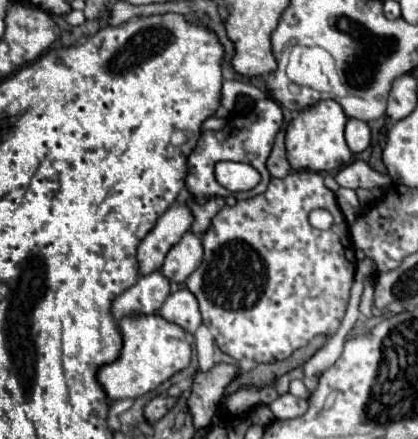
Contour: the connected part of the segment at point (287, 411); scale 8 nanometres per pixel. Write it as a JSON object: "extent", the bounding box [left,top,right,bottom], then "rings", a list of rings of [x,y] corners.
{"extent":[269,393,307,419],"rings":[[[291,393],[281,395],[269,405],[269,409],[273,411],[273,415],[277,419],[293,419],[293,417],[301,417],[307,411],[307,399],[299,399],[293,397]]]}

